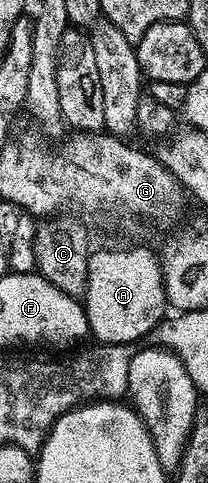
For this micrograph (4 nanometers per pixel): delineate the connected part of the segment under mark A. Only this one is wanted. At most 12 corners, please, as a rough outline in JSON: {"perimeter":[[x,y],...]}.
{"perimeter":[[148,248],[89,251],[82,297],[100,344],[135,345],[170,305]]}

